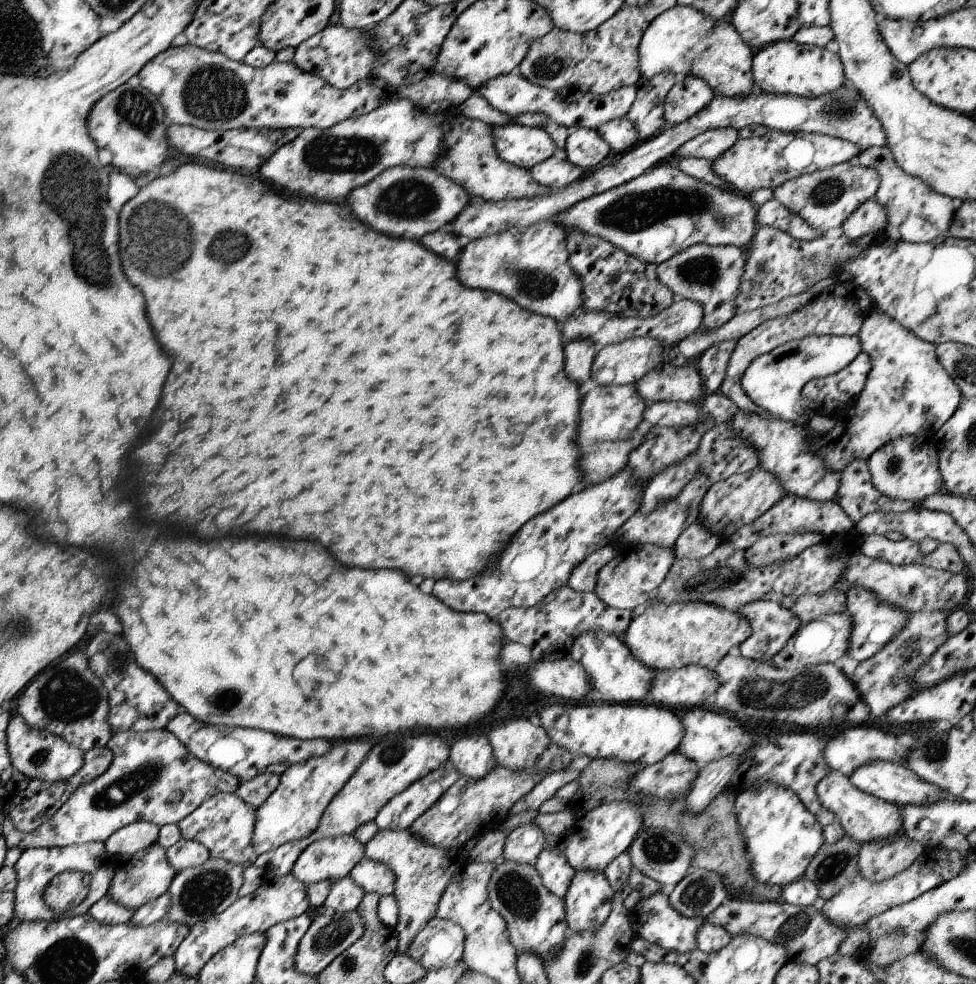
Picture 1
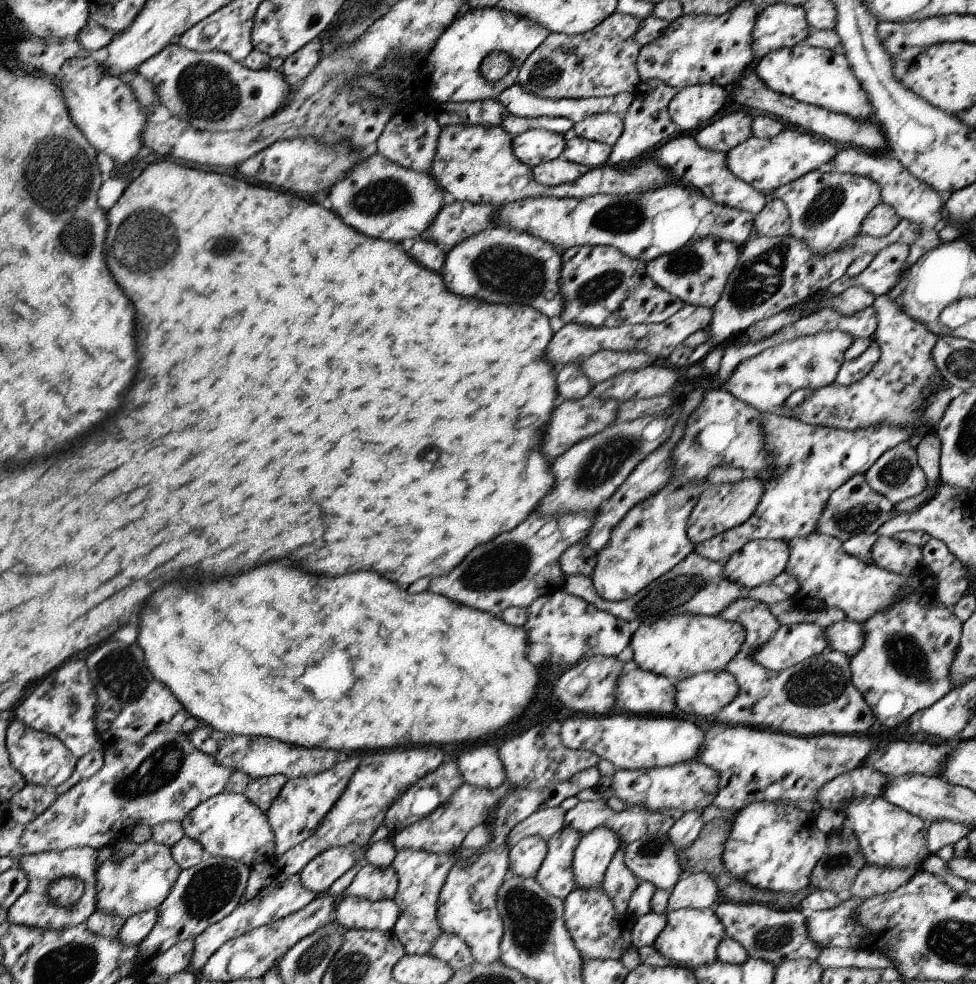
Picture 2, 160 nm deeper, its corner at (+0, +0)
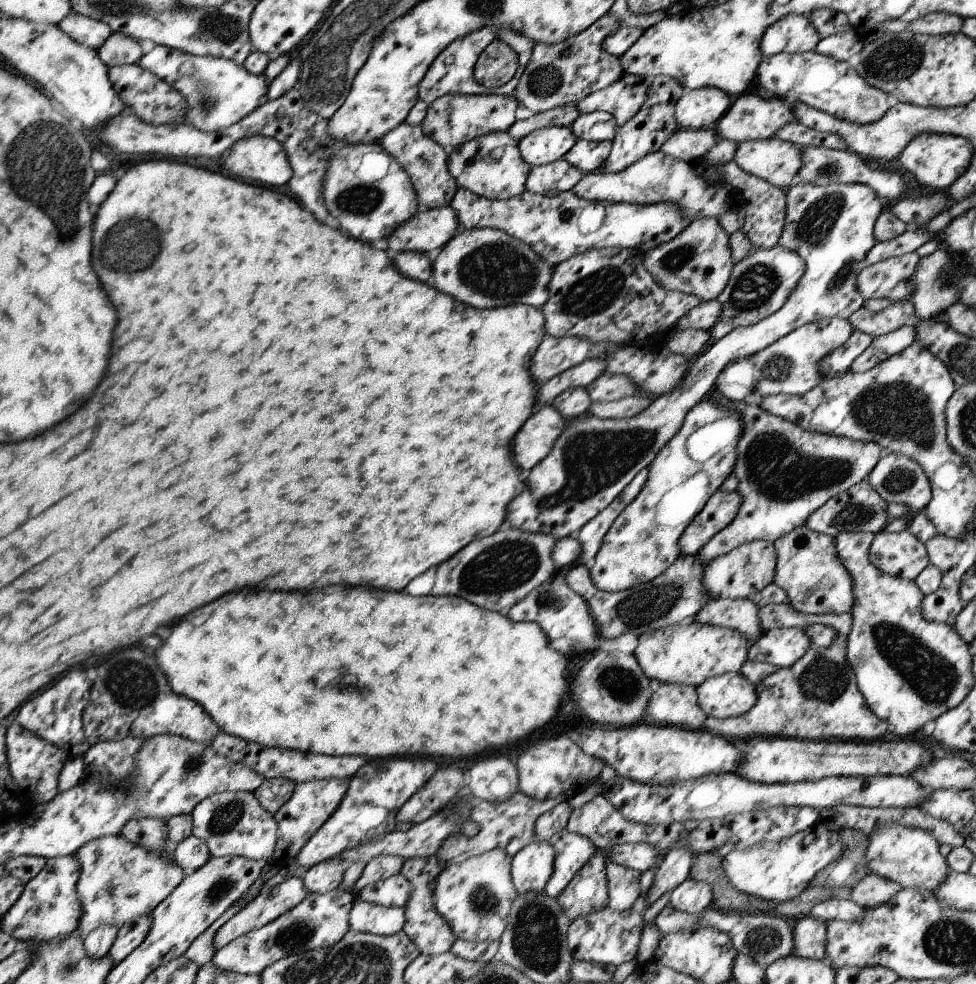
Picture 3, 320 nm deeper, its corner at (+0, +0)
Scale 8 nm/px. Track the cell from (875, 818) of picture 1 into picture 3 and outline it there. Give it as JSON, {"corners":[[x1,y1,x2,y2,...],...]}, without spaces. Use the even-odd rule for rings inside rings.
{"corners":[[892,825,877,829,868,836,871,838,867,848,867,867,870,872,898,883,902,889,936,892,951,873,946,857,939,851,939,842,928,831]]}

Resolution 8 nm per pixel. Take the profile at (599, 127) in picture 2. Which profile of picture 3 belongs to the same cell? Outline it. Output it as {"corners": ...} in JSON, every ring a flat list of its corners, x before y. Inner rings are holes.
{"corners":[[606,111,580,113,571,126,577,139,589,141,612,141,618,131,615,118]]}

